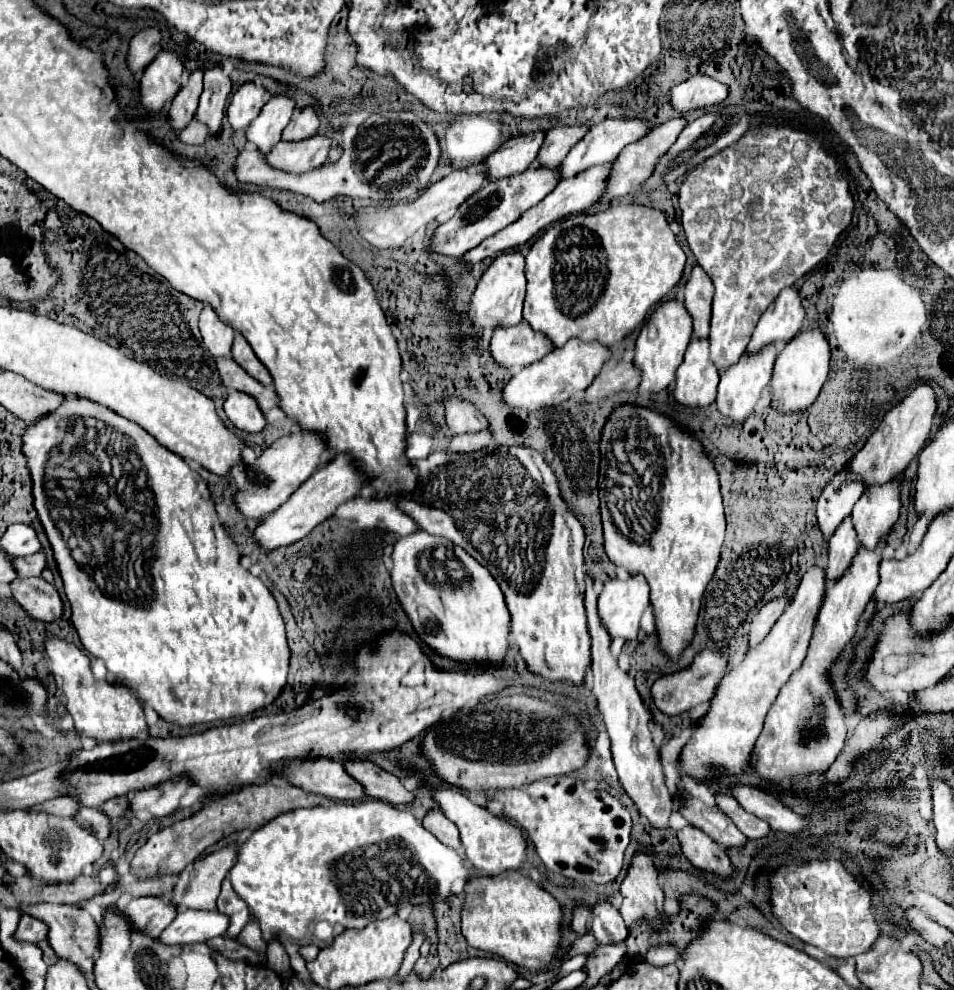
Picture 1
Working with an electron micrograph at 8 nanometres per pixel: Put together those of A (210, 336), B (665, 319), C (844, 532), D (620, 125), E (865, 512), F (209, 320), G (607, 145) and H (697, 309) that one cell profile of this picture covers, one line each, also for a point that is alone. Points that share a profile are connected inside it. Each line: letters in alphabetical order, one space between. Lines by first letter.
A F
B
C
D G
E
H

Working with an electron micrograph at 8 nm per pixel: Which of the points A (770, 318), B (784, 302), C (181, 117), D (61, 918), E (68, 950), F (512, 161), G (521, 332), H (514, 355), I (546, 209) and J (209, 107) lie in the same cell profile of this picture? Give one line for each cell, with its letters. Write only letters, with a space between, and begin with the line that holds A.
A B
C
D E
F
G H
I
J

